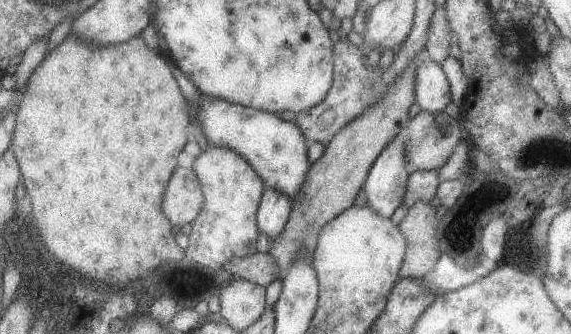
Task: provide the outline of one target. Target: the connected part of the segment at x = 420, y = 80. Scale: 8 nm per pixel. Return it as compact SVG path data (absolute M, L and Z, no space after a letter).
M425 56L415 69L415 101L430 113L442 112L452 103L451 85L442 66Z

